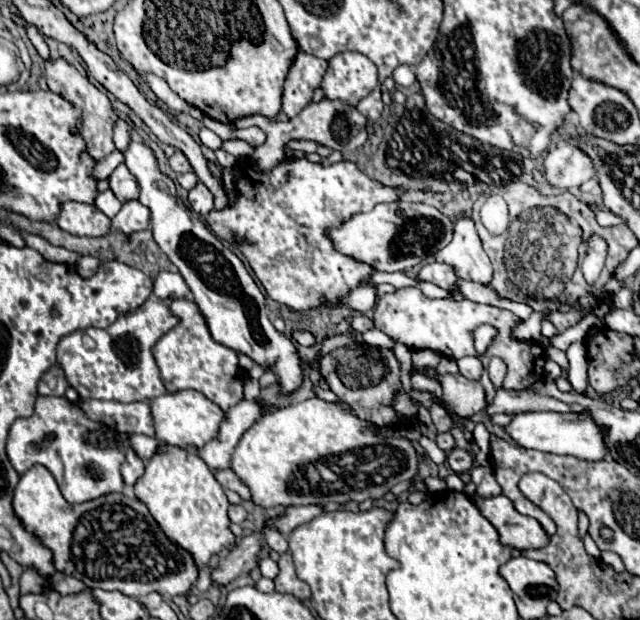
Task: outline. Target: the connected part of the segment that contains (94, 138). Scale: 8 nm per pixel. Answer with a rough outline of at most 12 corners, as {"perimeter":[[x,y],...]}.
{"perimeter":[[63,58],[45,62],[51,92],[81,108],[79,132],[101,160],[115,150],[109,98]]}

